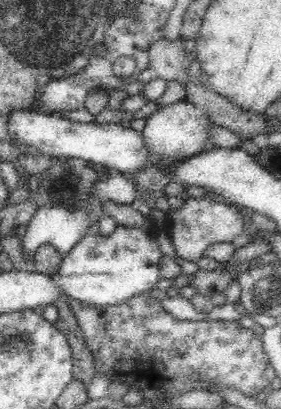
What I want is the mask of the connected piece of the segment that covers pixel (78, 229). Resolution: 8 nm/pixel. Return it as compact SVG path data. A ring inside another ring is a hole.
M46 205L35 210L35 214L26 225L21 245L27 256L33 255L40 245L48 244L57 250L57 254L65 257L78 240L88 234L86 230L88 230L88 213L86 211L82 211L82 209L72 211L68 205Z

